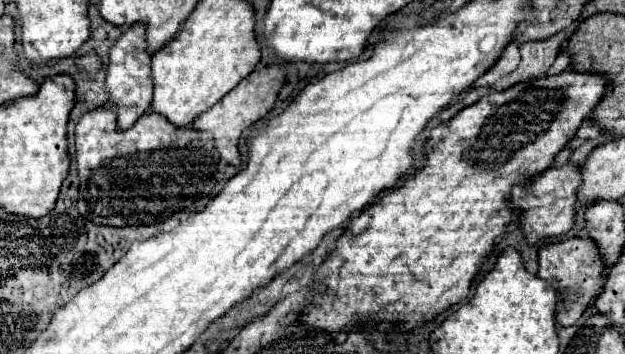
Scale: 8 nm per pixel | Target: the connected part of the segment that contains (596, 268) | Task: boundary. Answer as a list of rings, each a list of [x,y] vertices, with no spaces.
[[[570,237],[570,239],[558,241],[558,243],[548,243],[548,245],[540,247],[538,255],[540,255],[538,277],[548,281],[552,287],[556,285],[556,289],[560,293],[560,299],[562,299],[562,307],[556,307],[556,321],[562,327],[570,327],[580,319],[584,309],[602,291],[604,263],[598,255],[598,247],[594,245],[592,239]]]

